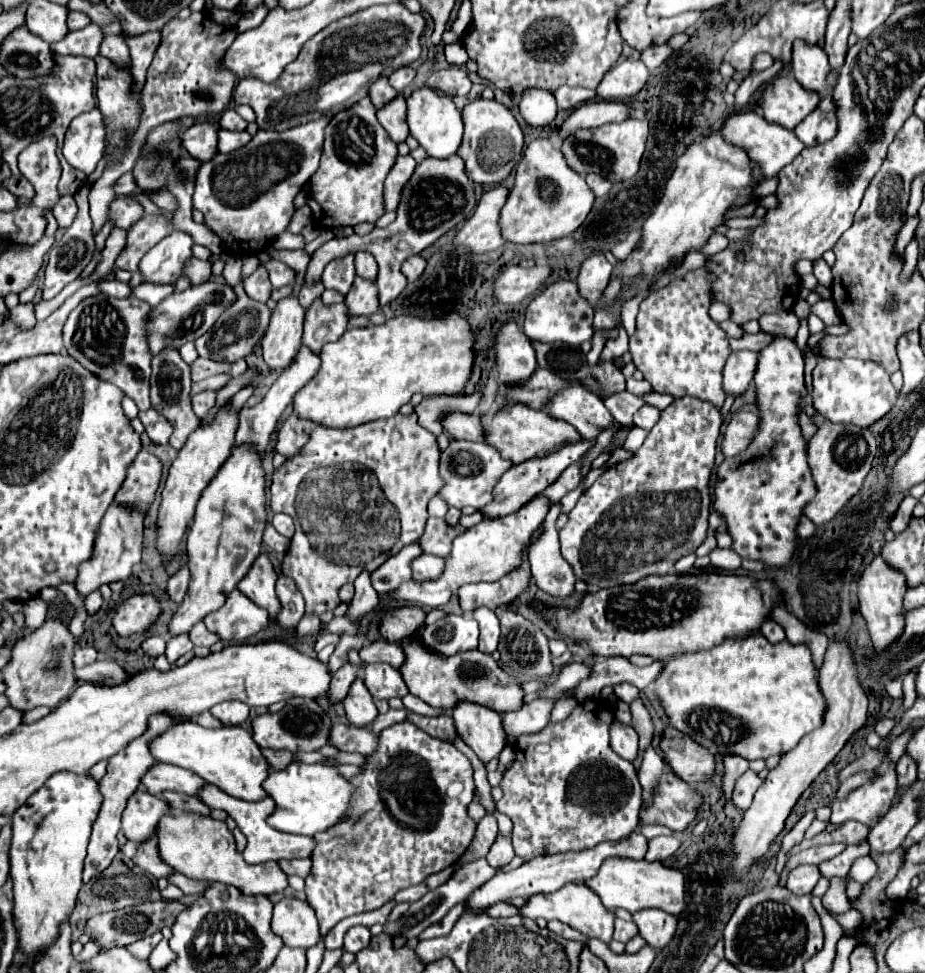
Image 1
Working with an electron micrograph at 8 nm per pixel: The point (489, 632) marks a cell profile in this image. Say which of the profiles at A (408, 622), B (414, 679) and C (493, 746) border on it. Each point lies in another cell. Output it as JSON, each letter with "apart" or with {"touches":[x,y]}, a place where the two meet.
{"A":"apart","B":{"touches":[483,651]},"C":"apart"}

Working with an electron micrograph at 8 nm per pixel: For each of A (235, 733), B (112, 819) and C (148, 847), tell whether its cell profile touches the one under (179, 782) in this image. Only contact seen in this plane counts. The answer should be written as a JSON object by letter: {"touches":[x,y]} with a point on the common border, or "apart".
{"A":{"touches":[185,769]},"B":{"touches":[146,773]},"C":"apart"}

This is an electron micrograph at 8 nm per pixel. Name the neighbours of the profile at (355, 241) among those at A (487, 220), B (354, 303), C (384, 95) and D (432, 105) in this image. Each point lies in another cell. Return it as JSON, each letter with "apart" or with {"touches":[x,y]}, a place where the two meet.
{"A":{"touches":[470,215]},"B":{"touches":[376,294]},"C":"apart","D":{"touches":[440,157]}}

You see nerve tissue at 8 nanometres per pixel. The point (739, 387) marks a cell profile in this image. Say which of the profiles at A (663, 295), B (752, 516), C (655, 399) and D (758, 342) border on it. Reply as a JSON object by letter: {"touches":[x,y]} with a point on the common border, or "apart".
{"A":{"touches":[721,376]},"B":{"touches":[755,368]},"C":"apart","D":{"touches":[745,349]}}

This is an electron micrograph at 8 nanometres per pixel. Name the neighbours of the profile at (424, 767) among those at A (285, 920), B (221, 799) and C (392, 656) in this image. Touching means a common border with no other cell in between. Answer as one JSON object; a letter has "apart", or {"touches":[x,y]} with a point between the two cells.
{"A":{"touches":[316,917]},"B":{"touches":[314,847]},"C":"apart"}

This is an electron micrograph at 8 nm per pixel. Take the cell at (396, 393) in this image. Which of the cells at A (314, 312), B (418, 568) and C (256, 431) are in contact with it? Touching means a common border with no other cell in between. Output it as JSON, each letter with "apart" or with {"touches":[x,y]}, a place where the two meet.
{"A":{"touches":[332,341]},"B":"apart","C":{"touches":[311,379]}}

